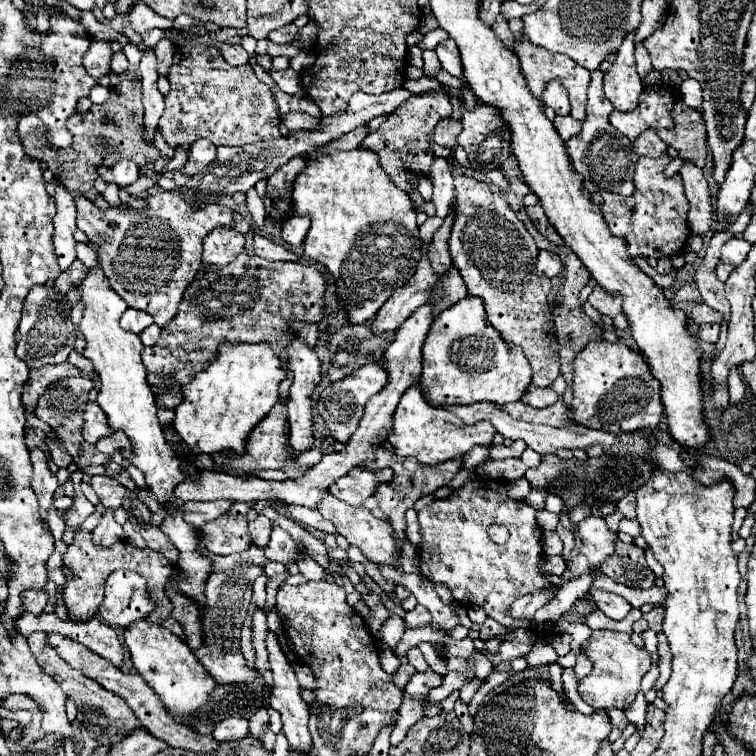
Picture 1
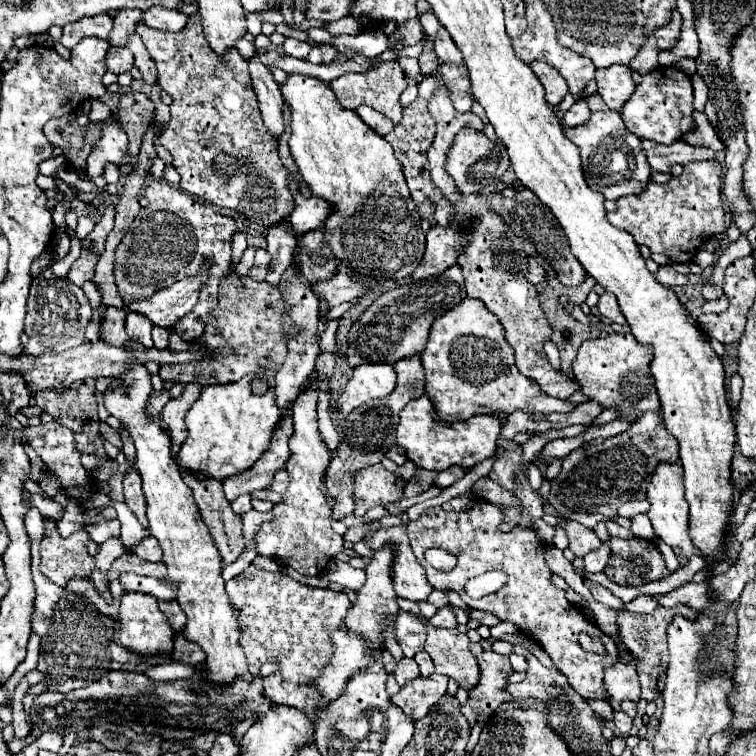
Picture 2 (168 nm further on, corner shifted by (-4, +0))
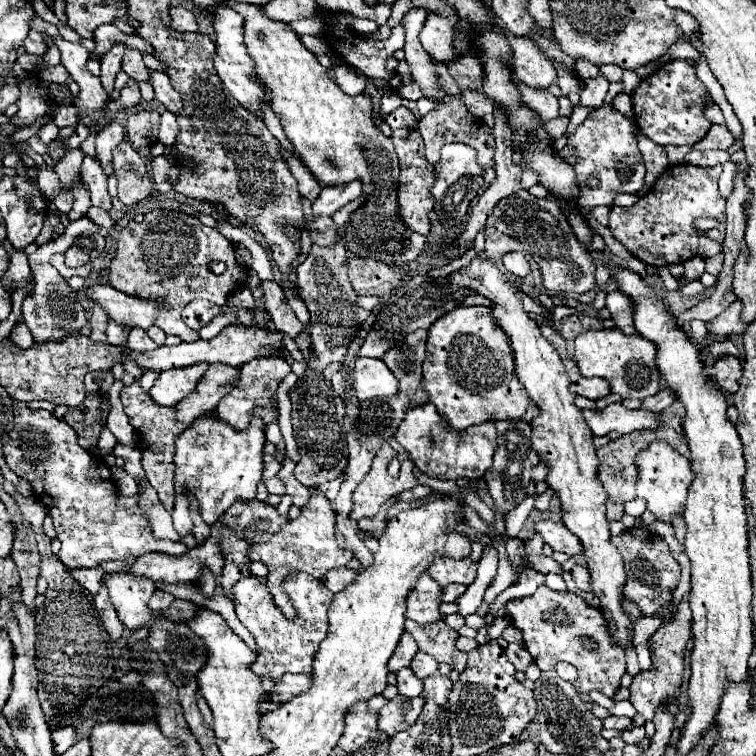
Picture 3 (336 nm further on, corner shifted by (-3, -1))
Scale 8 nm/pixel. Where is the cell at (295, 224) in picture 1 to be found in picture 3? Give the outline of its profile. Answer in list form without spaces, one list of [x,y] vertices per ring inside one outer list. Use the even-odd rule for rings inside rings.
[[[359,181],[339,185],[339,187],[323,187],[319,197],[311,205],[313,217],[319,217],[319,215],[333,217],[339,209],[343,209],[347,203],[355,201],[359,195],[361,195],[361,183]]]

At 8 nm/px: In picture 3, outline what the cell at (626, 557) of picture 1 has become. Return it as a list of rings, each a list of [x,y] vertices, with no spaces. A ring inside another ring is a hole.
[[[639,527],[627,529],[625,533],[611,537],[611,541],[619,549],[627,573],[623,595],[635,601],[645,615],[655,615],[661,609],[661,605],[671,599],[671,591],[679,585],[679,577],[681,577],[681,567],[673,559],[669,545],[657,533]]]

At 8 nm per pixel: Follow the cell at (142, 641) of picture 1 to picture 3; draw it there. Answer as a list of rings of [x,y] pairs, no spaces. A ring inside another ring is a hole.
[[[111,573],[105,575],[105,585],[125,629],[141,629],[151,621],[151,609],[147,603],[155,593],[155,585],[149,579],[133,577],[131,573]]]

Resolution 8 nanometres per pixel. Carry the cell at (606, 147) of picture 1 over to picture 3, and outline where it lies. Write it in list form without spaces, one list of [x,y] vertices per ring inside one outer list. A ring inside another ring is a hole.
[[[603,105],[569,135],[567,145],[559,153],[575,171],[581,187],[579,205],[591,209],[595,205],[611,205],[619,193],[637,193],[645,185],[645,165],[637,149],[637,127],[629,117],[623,117],[611,105]]]

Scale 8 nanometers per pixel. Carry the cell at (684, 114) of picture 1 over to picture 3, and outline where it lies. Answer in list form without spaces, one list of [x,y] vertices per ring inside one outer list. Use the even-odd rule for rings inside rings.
[[[711,125],[711,129],[707,131],[707,135],[693,145],[693,149],[697,151],[707,151],[707,149],[731,149],[731,145],[735,143],[735,139],[731,137],[731,133],[727,131],[725,125]]]

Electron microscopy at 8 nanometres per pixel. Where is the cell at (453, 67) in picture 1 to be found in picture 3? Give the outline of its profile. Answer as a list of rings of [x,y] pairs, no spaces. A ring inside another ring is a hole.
[[[427,15],[425,27],[419,35],[421,45],[425,47],[425,51],[437,59],[447,63],[449,59],[453,59],[457,55],[457,47],[455,47],[455,31],[453,31],[453,23],[447,17],[441,15]]]

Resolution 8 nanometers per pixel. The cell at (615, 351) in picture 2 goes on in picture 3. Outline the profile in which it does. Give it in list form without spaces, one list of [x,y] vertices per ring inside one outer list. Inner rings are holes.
[[[601,329],[585,331],[575,339],[573,361],[583,377],[603,377],[611,385],[611,393],[625,399],[645,399],[657,395],[661,389],[659,371],[655,367],[657,347],[655,343],[643,339],[641,335],[625,335],[621,329]]]

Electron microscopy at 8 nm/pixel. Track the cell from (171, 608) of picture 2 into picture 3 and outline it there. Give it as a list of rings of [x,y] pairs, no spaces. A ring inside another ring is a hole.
[[[157,589],[157,591],[153,593],[153,597],[151,597],[151,601],[149,601],[149,607],[151,607],[153,611],[157,611],[157,613],[161,613],[161,611],[165,611],[165,609],[169,609],[173,601],[175,601],[175,597],[173,597],[171,593],[167,593],[167,591],[163,591],[163,589]]]

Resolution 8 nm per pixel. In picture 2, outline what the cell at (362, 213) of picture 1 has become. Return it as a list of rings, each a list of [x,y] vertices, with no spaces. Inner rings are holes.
[[[288,74],[280,84],[286,106],[290,108],[290,152],[298,164],[306,184],[312,190],[312,196],[320,196],[334,206],[332,216],[324,224],[324,238],[330,248],[336,252],[336,258],[344,262],[356,274],[382,274],[388,278],[406,278],[410,276],[422,260],[426,250],[426,236],[420,228],[420,216],[412,204],[402,164],[394,158],[392,146],[376,134],[364,120],[348,108],[340,108],[328,82],[322,82],[304,74]]]

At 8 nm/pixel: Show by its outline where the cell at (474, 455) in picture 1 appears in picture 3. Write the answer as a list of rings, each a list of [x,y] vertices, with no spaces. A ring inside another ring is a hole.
[[[417,485],[413,487],[411,491],[405,491],[403,495],[399,495],[401,501],[409,501],[409,499],[419,499],[419,497],[425,497],[431,493],[431,487],[429,485]]]

